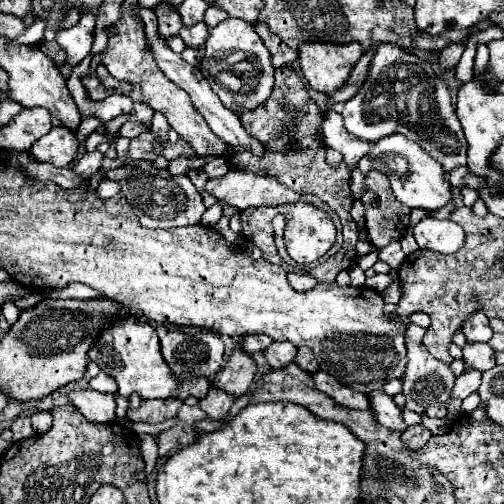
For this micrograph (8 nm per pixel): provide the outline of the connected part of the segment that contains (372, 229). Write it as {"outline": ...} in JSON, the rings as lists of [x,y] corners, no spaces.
{"outline":[[[370,170],[364,178],[366,190],[360,196],[366,208],[366,232],[376,248],[384,248],[392,240],[400,240],[408,228],[410,208],[404,208],[390,190],[382,172]]]}

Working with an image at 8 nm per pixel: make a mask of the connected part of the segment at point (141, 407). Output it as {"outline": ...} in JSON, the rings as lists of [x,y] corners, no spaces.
{"outline":[[[130,396],[128,420],[130,422],[148,422],[158,424],[168,418],[174,418],[182,400],[166,398],[166,400],[140,400],[140,396]]]}

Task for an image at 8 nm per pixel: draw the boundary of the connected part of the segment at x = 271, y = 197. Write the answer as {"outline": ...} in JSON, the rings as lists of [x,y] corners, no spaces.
{"outline":[[[228,170],[222,178],[212,178],[206,182],[206,188],[204,188],[208,194],[212,194],[218,202],[224,202],[224,204],[230,204],[238,210],[246,210],[248,206],[280,206],[284,202],[296,202],[296,200],[306,200],[306,202],[312,202],[314,206],[322,208],[326,212],[331,214],[331,218],[337,229],[336,242],[332,248],[319,260],[320,263],[326,261],[330,256],[337,253],[343,245],[342,225],[338,215],[334,211],[330,211],[330,208],[316,196],[312,194],[298,194],[290,188],[286,188],[284,184],[280,184],[278,180],[274,178],[268,178],[268,176],[258,176],[258,174],[252,174],[252,172],[238,172],[238,170]]]}

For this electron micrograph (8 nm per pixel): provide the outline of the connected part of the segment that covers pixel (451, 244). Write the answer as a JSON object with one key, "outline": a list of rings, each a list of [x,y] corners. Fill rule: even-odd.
{"outline":[[[422,218],[414,226],[414,238],[420,248],[452,254],[458,252],[464,244],[464,230],[452,220]]]}

